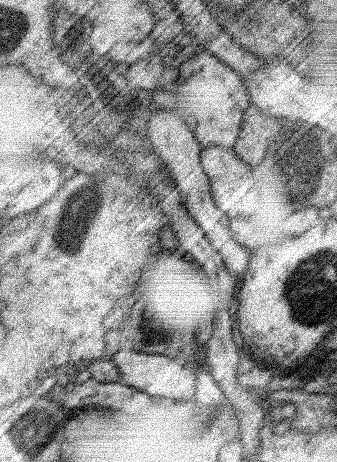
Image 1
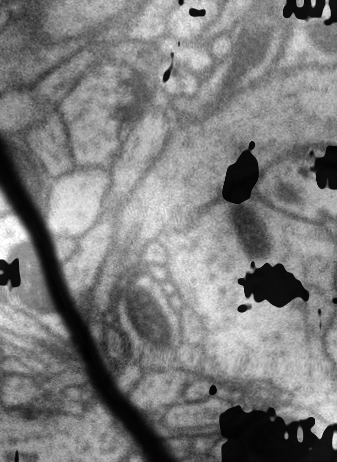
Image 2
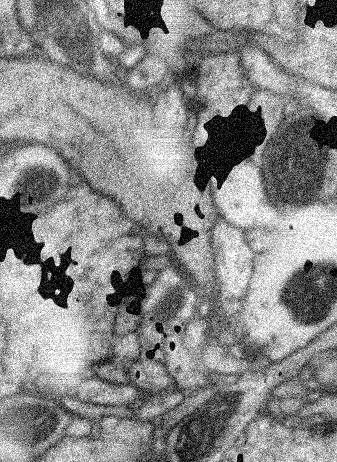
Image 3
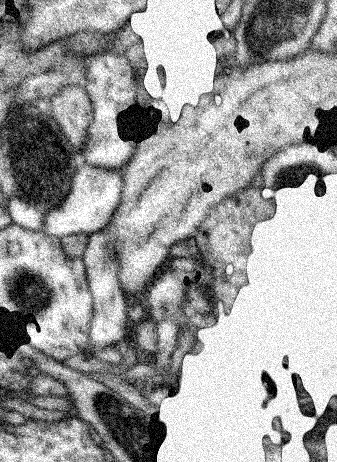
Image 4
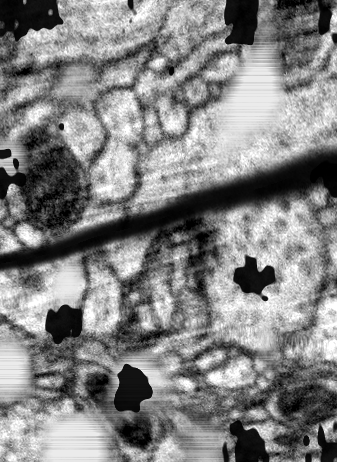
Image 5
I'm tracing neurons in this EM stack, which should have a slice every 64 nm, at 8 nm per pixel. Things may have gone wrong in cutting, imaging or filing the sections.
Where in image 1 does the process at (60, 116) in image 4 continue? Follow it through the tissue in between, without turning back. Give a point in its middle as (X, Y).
(256, 132)

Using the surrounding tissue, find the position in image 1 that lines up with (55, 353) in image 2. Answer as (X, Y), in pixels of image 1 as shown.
(305, 367)

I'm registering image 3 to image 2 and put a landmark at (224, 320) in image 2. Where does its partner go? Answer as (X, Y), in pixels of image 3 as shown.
(93, 309)

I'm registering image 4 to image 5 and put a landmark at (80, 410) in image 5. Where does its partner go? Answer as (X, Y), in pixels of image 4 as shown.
(88, 433)

